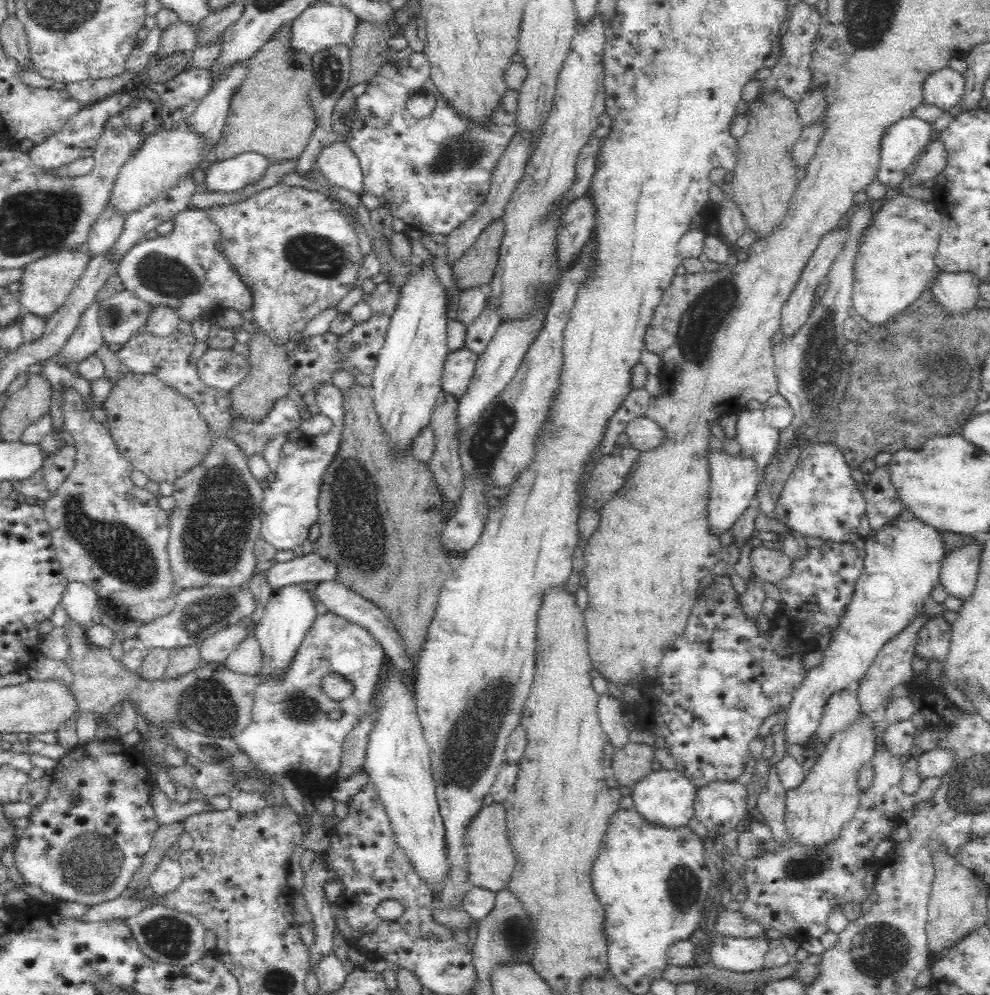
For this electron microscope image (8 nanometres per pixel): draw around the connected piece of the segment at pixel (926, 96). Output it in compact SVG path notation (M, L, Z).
M944 67L927 76L923 87L923 103L948 112L956 108L965 90L965 76L950 67Z

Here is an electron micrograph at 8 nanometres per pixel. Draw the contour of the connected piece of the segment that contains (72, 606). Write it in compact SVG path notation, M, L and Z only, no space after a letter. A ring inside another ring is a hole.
M69 582L63 594L61 606L66 610L70 619L80 623L84 628L91 628L96 615L100 596L86 583Z

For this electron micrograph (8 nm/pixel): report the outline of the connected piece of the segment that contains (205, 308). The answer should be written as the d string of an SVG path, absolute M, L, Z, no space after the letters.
M192 207L186 212L180 212L173 221L170 233L149 240L144 238L119 260L116 273L124 283L124 288L151 306L165 304L175 308L179 318L190 323L197 317L210 318L221 309L233 308L241 313L251 310L252 291L243 283L223 253L216 249L216 243L220 241L220 231L209 221L205 210Z

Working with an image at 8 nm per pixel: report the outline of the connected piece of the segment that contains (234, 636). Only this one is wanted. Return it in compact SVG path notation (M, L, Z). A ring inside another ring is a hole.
M245 623L238 626L228 626L216 635L206 638L199 645L202 664L209 662L223 662L237 647L237 644L251 634L251 625Z

